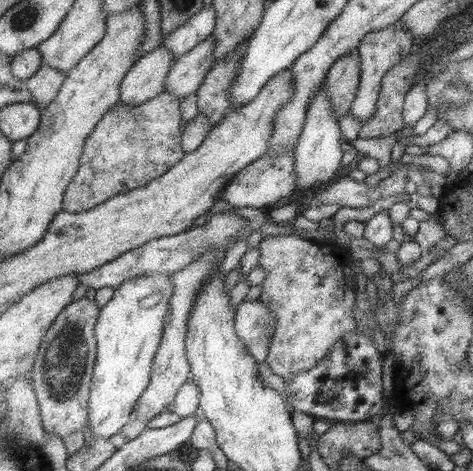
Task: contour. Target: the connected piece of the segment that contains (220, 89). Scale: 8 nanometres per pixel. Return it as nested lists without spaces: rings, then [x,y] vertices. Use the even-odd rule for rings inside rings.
[[[249,35],[242,40],[230,54],[213,62],[210,70],[205,74],[200,86],[196,89],[196,108],[202,113],[210,125],[210,129],[220,122],[228,110],[228,93],[232,85],[232,77],[238,71],[240,57],[244,53],[244,47],[248,45]]]

